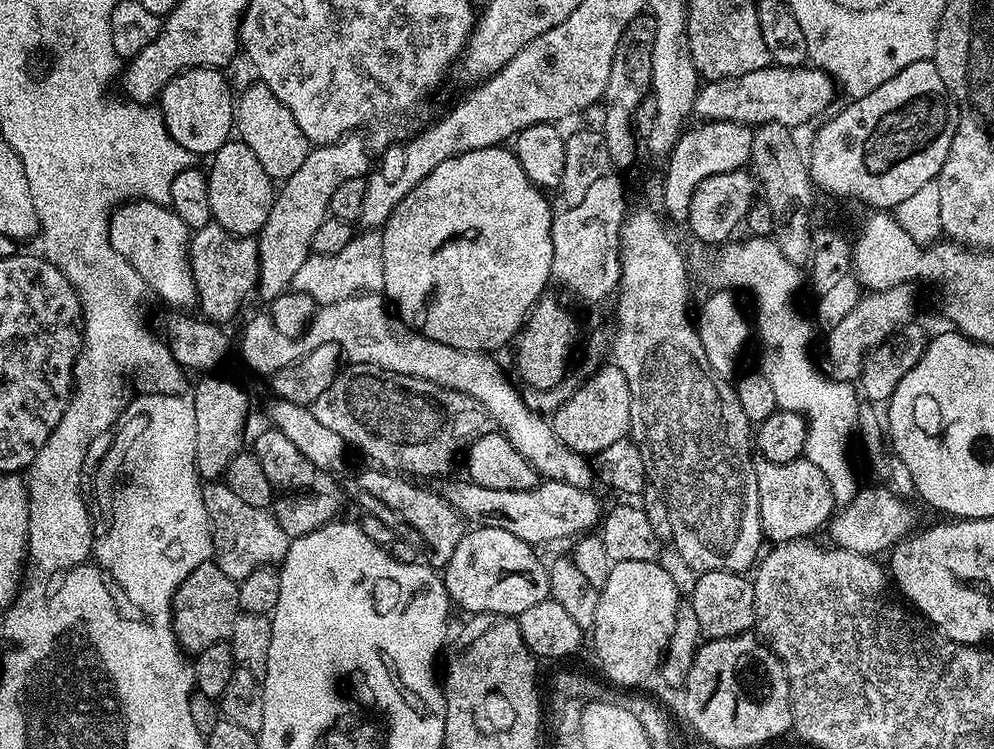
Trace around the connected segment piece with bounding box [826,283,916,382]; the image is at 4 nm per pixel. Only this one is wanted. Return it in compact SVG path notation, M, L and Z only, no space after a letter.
M911 283L890 286L886 290L869 291L861 295L858 306L842 318L832 328L827 329L828 336L828 372L833 380L856 382L860 371L864 369L864 360L875 348L882 346L904 325L913 323L916 312L916 292Z

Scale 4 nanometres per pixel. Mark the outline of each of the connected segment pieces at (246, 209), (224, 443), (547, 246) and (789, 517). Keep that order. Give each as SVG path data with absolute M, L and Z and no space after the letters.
M233 138L227 140L214 153L210 163L212 163L212 168L209 167L207 173L208 189L210 190L210 210L212 211L213 221L221 224L236 236L255 237L270 214L270 206L274 195L274 182L266 174L266 170L262 170L262 162L258 162L258 158L254 158L254 150L250 150L250 146L246 146L238 138Z
M204 374L195 381L194 458L201 481L216 482L227 473L232 459L245 447L244 427L248 424L248 396L232 380L217 374Z
M497 146L494 148L483 148L482 150L470 150L466 154L458 154L454 158L446 158L446 162L442 162L442 166L434 166L434 170L430 170L430 174L426 174L426 178L422 178L422 182L418 182L418 186L414 186L414 190L410 190L410 194L406 194L406 198L402 198L402 202L398 202L398 206L394 206L394 210L390 214L387 222L384 224L380 237L382 238L382 270L384 271L383 295L390 301L391 307L395 309L401 320L408 325L409 328L420 332L426 338L434 338L434 342L446 342L446 346L454 346L458 350L470 350L471 352L491 353L492 348L500 348L504 343L511 341L517 335L520 329L525 325L529 313L535 306L537 300L546 292L545 286L552 276L552 259L554 258L554 242L552 241L552 217L554 208L548 205L545 193L534 182L530 180L526 174L526 170L522 168L515 151L508 146Z
M806 458L781 464L761 463L758 478L758 510L765 537L773 545L811 537L825 527L834 515L834 501L826 474Z

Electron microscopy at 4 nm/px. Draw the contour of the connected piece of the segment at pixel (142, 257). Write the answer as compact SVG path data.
M130 200L121 204L112 213L108 221L108 237L118 254L130 262L132 269L144 279L145 285L152 288L168 304L193 303L196 295L196 286L192 282L192 263L188 261L188 246L190 243L190 230L178 214L172 212L171 207L155 204L149 200Z

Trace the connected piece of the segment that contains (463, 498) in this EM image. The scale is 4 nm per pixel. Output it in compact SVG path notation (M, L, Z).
M467 478L451 480L449 479L447 481L449 484L442 488L442 495L469 525L501 527L507 533L514 534L515 537L533 546L548 544L551 540L564 540L567 536L579 537L581 534L595 529L602 520L602 507L600 508L599 502L596 501L595 491L570 486L568 482L561 480L544 480L538 482L530 490L486 490L486 486L473 484Z

